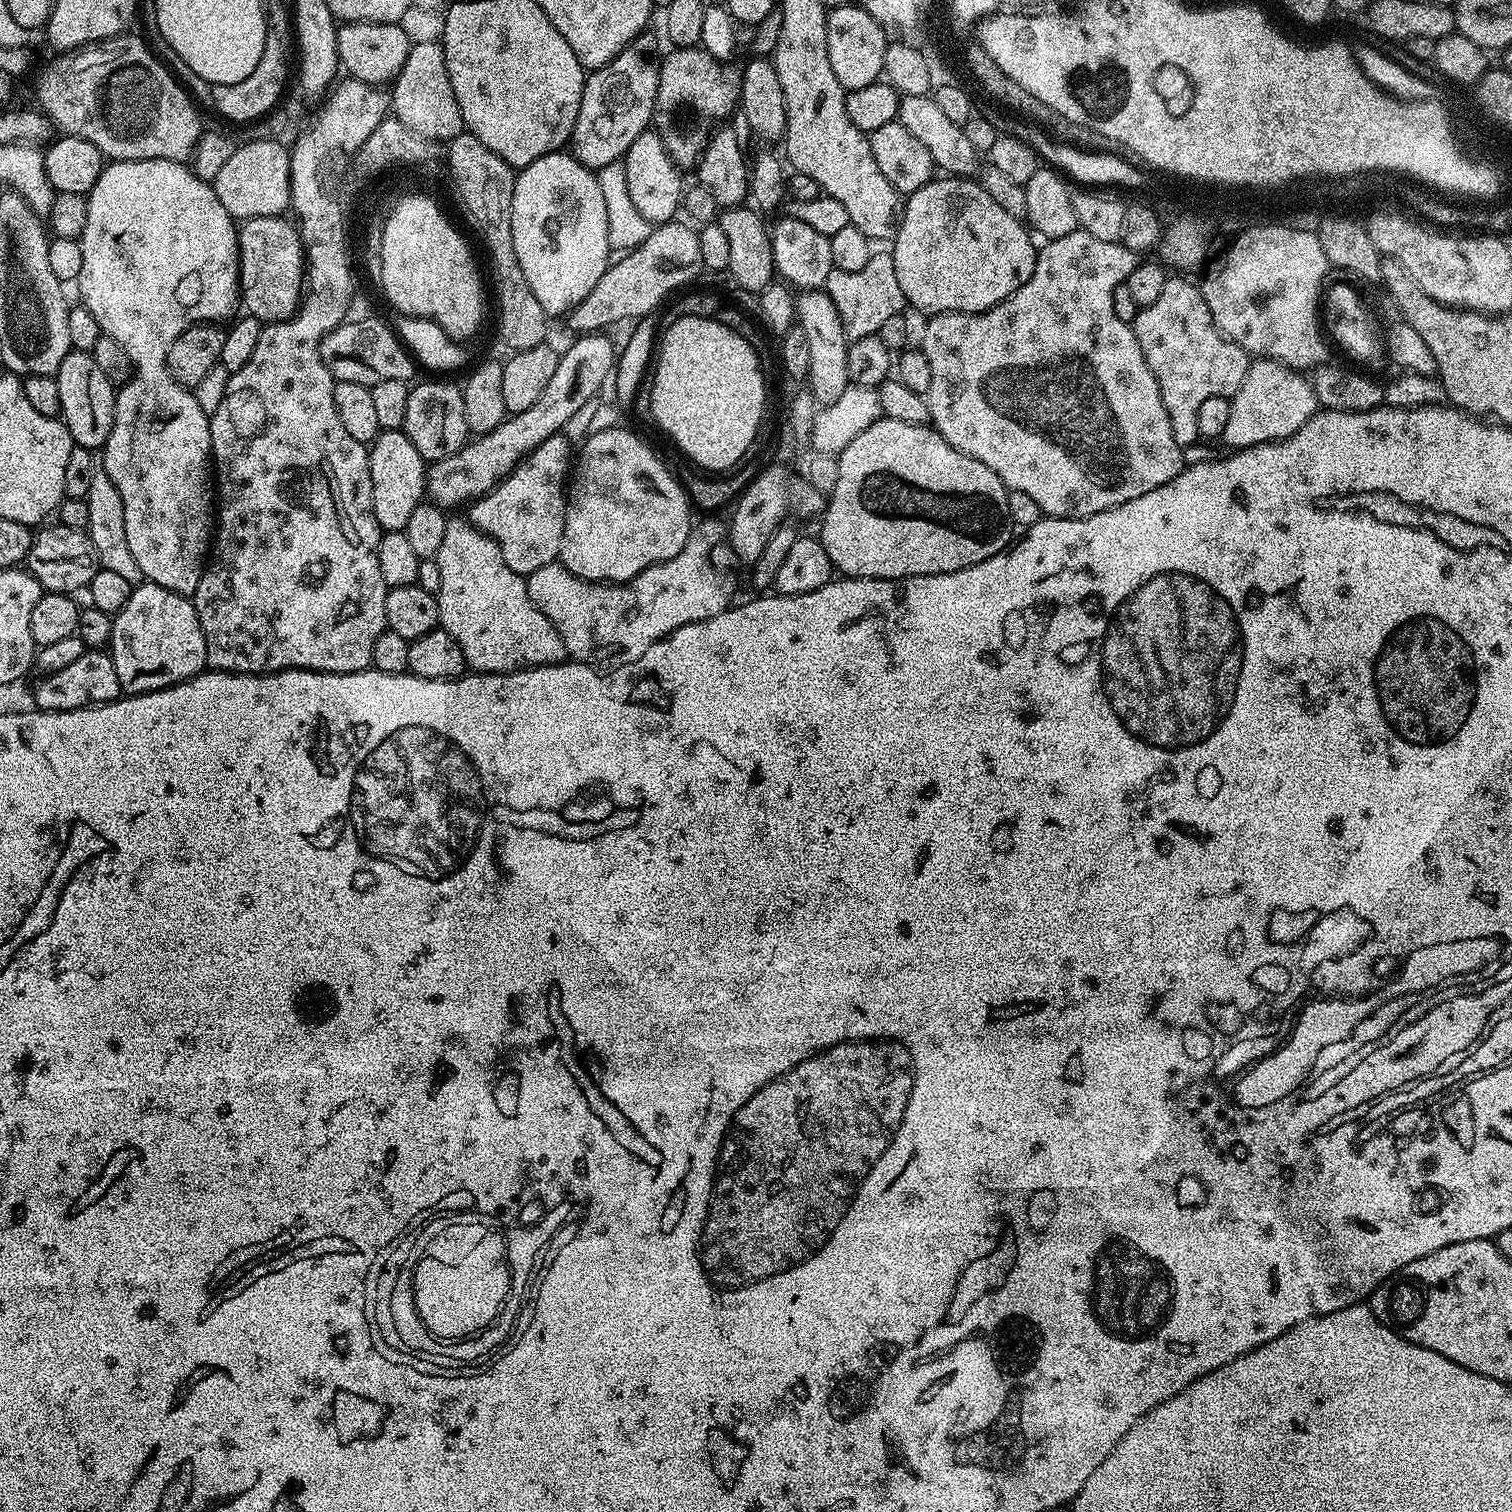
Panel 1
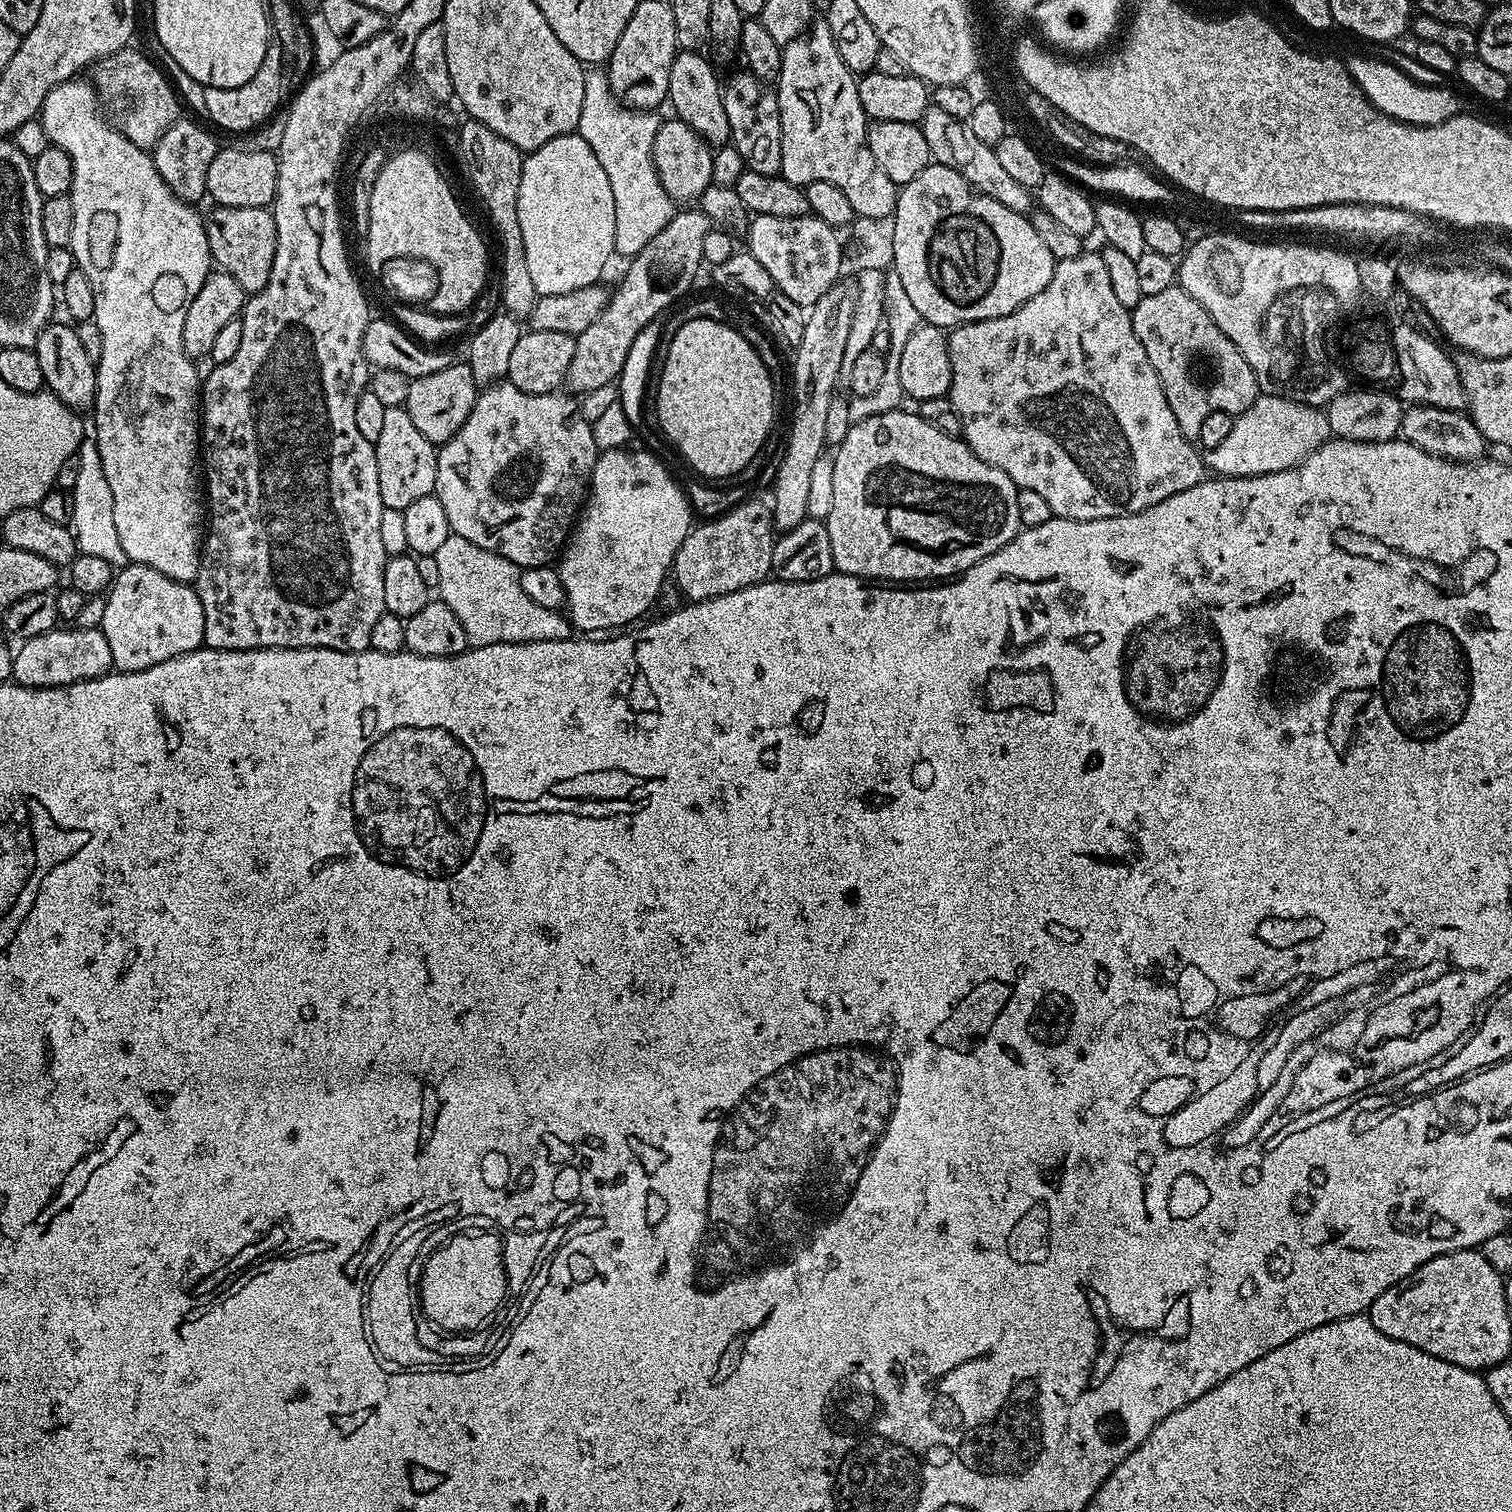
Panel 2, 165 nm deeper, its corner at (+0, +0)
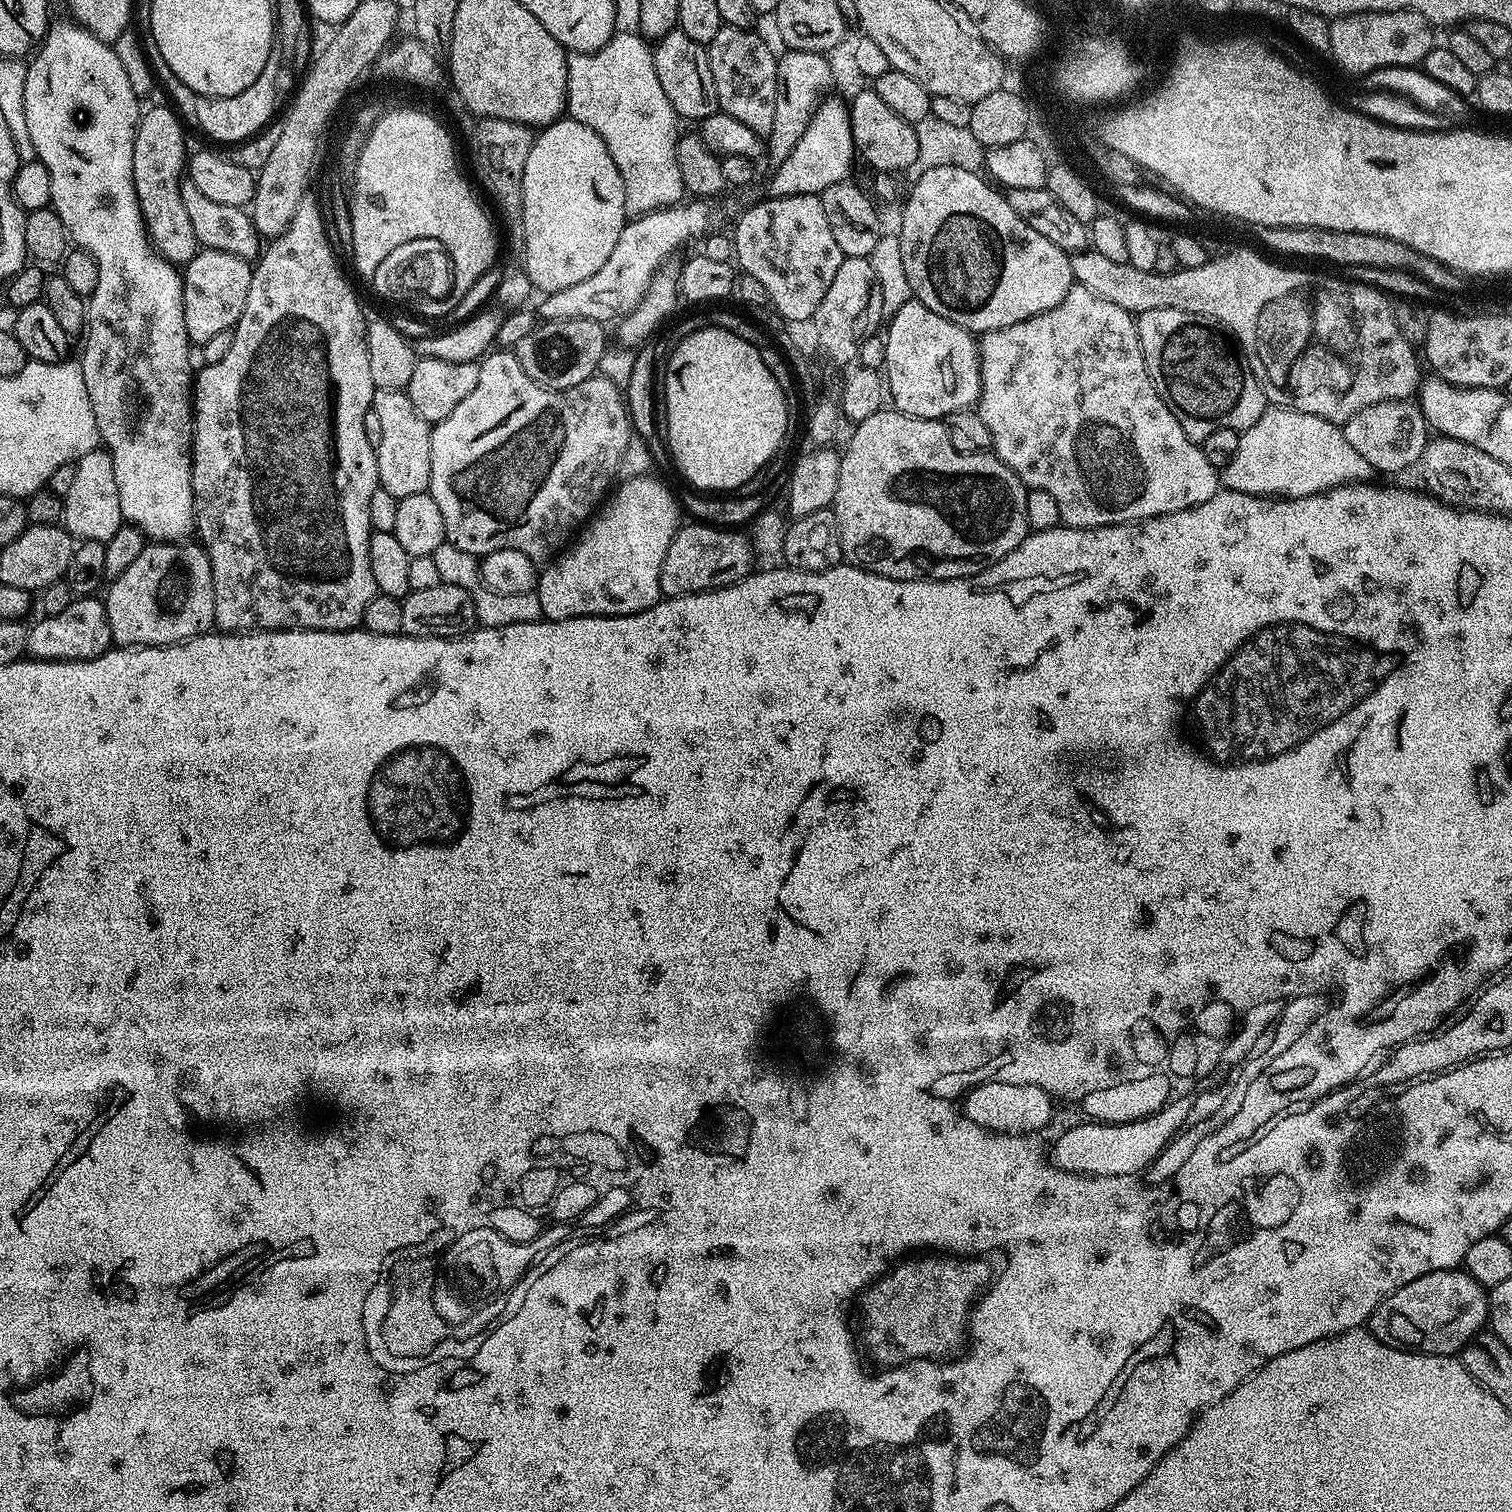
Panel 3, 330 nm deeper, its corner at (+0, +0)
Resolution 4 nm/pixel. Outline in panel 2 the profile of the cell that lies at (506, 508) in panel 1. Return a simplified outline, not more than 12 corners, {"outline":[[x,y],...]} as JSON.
{"outline":[[485,387],[439,445],[453,533],[521,570],[592,483],[571,395]]}

